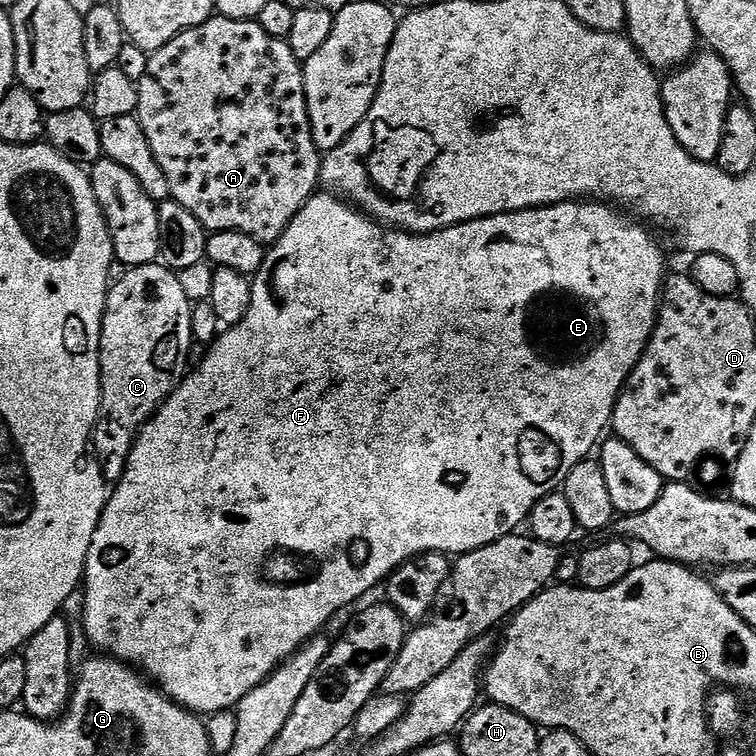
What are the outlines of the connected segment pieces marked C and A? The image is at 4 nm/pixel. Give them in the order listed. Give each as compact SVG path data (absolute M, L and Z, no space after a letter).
M163 263L143 264L137 268L128 268L120 281L113 283L108 290L106 306L104 307L104 321L100 335L100 418L96 421L94 433L94 455L100 461L100 469L105 481L115 482L122 478L128 465L132 448L136 445L136 438L141 428L151 420L153 414L164 404L164 399L180 385L189 371L188 355L192 352L192 304L188 301L188 292L179 275L173 269L164 267Z
M214 14L202 26L194 26L182 34L175 36L166 46L151 53L148 57L146 72L138 83L138 106L135 115L140 121L142 130L150 142L150 150L155 167L164 171L168 179L171 199L177 200L209 233L244 232L255 236L261 242L275 242L290 226L290 222L302 210L302 206L310 197L316 195L320 184L320 166L322 153L312 137L312 127L306 106L306 90L304 89L304 69L302 62L294 58L294 50L287 39L271 36L256 20L235 20Z

